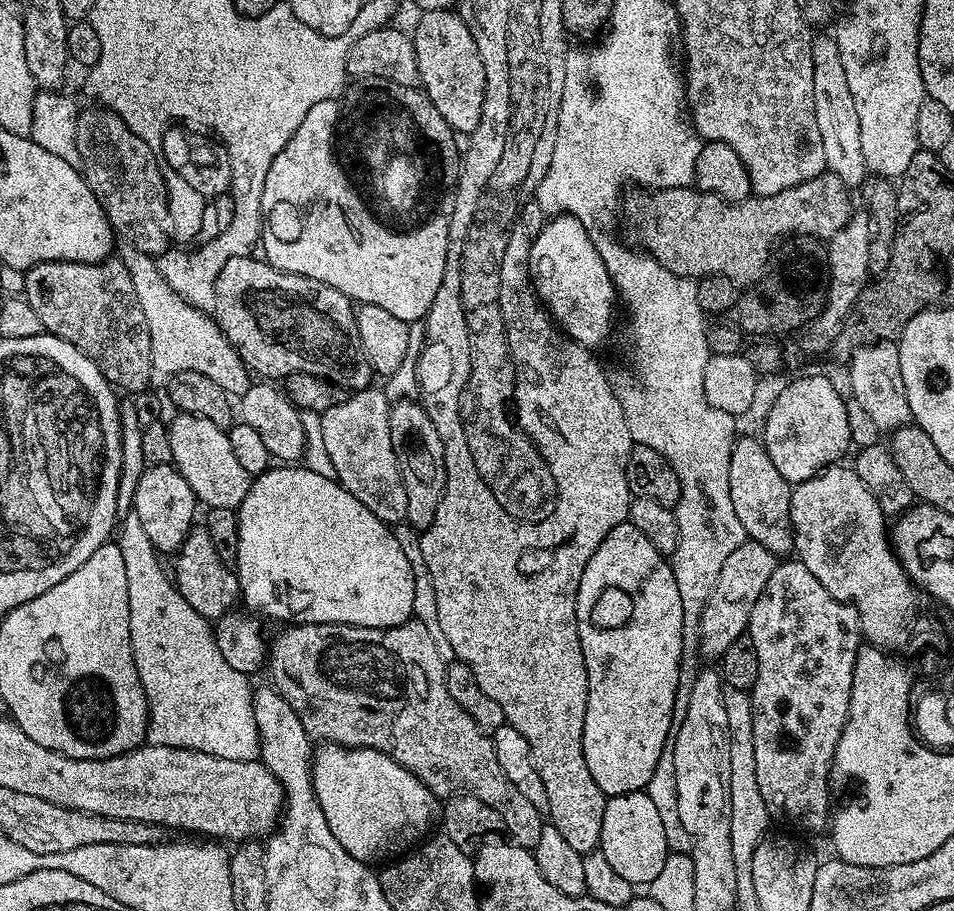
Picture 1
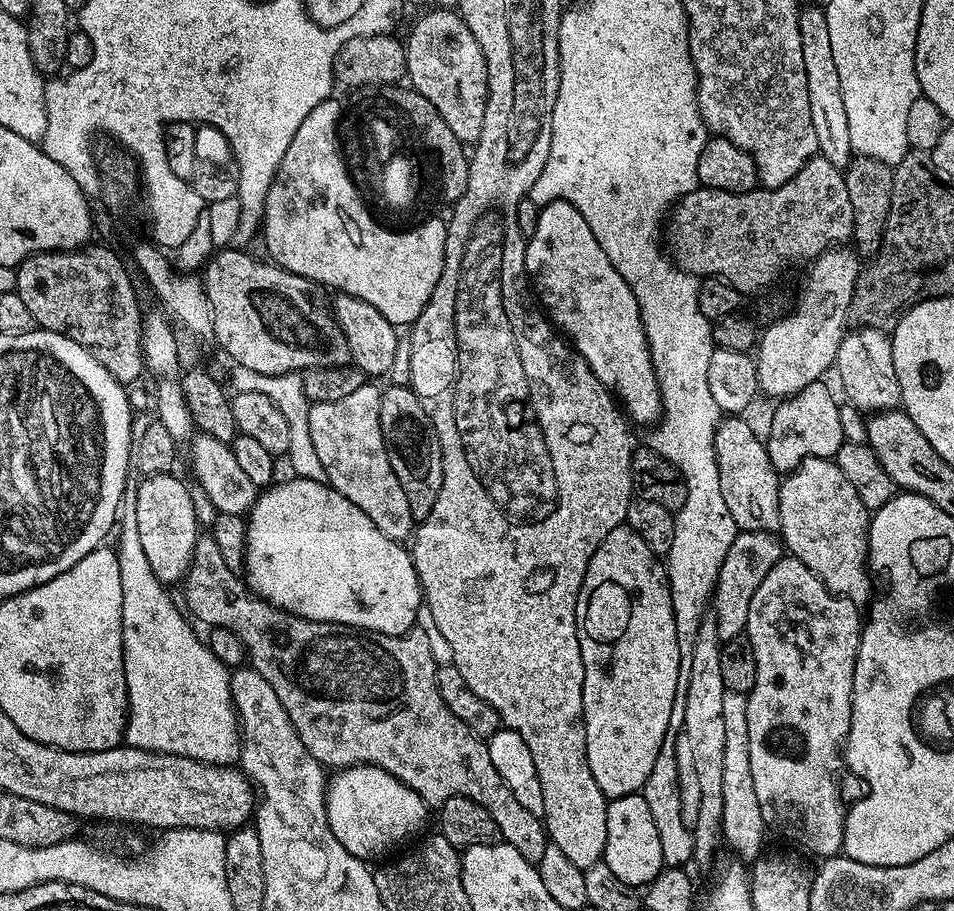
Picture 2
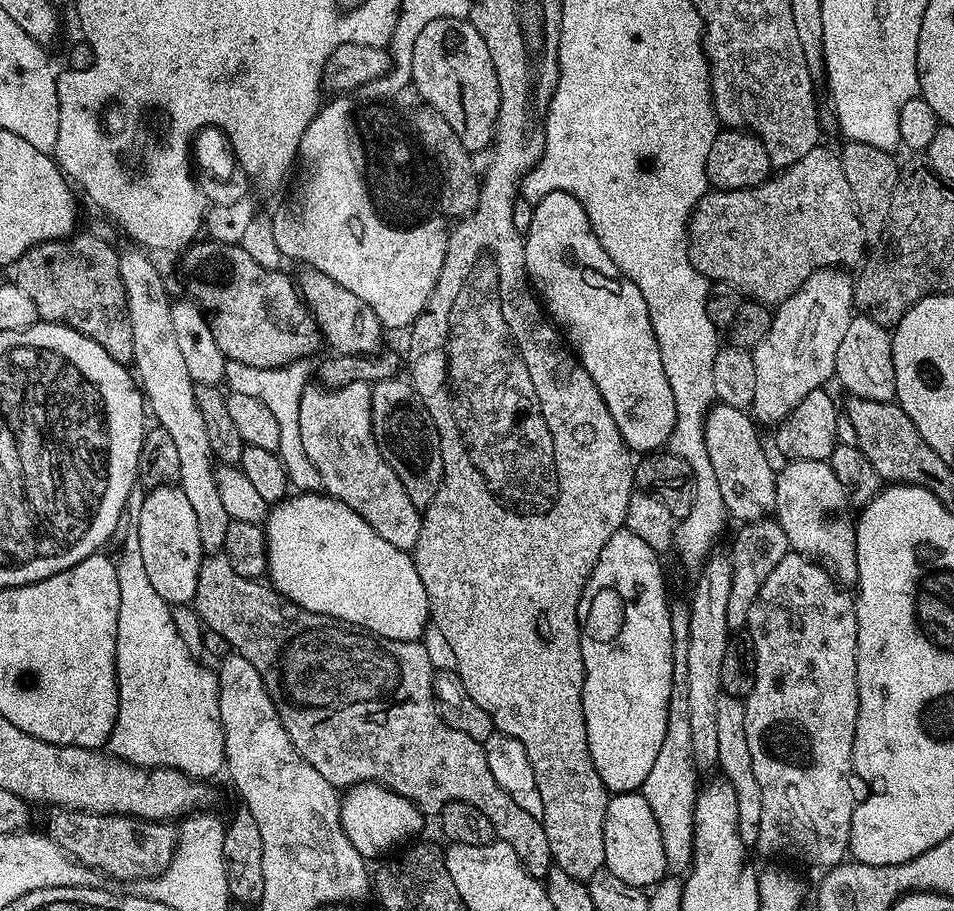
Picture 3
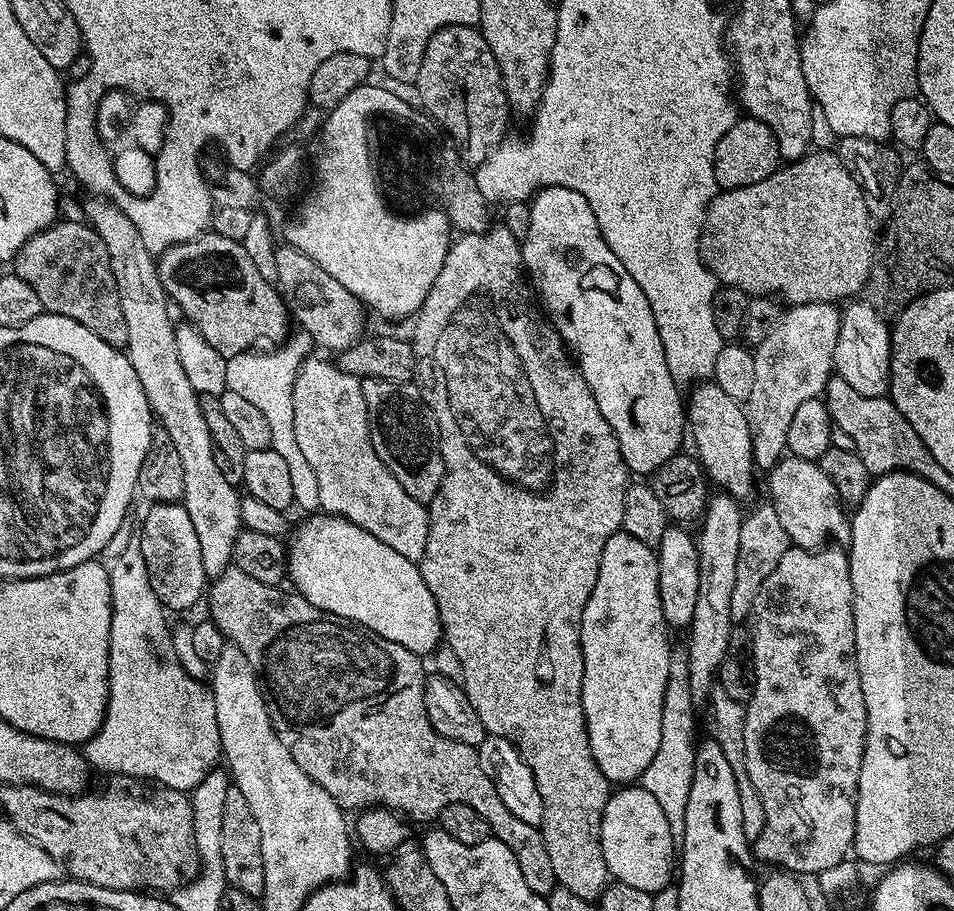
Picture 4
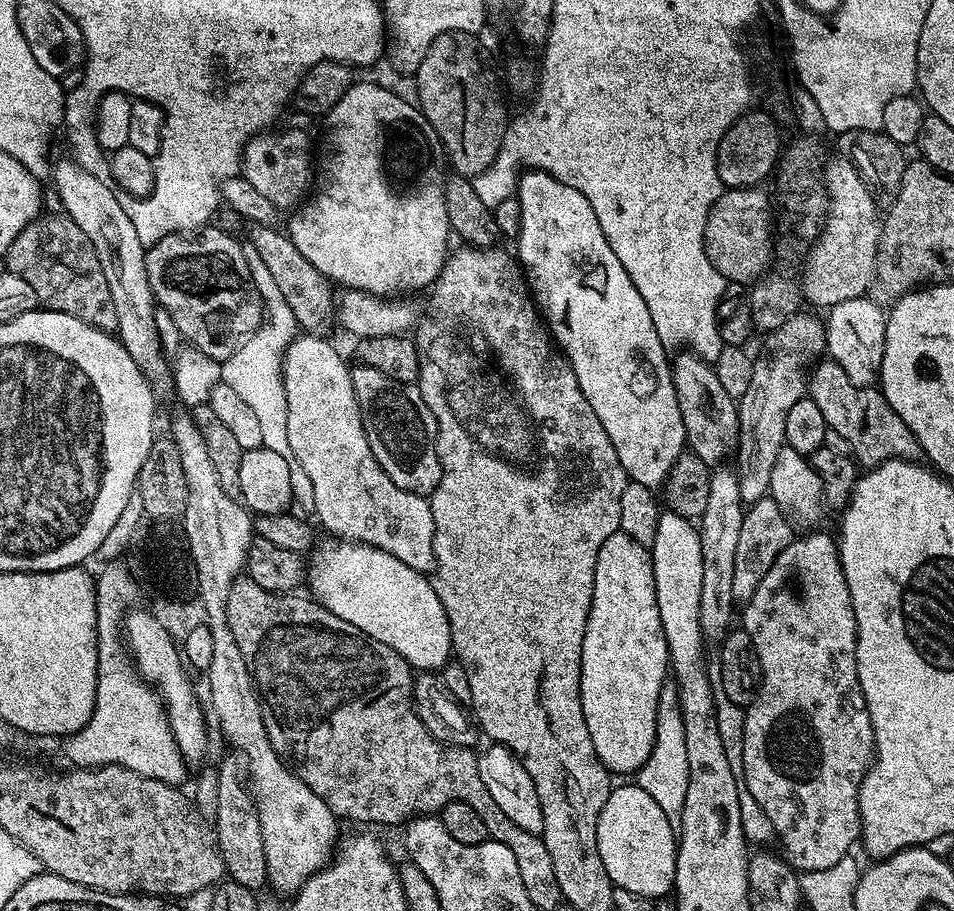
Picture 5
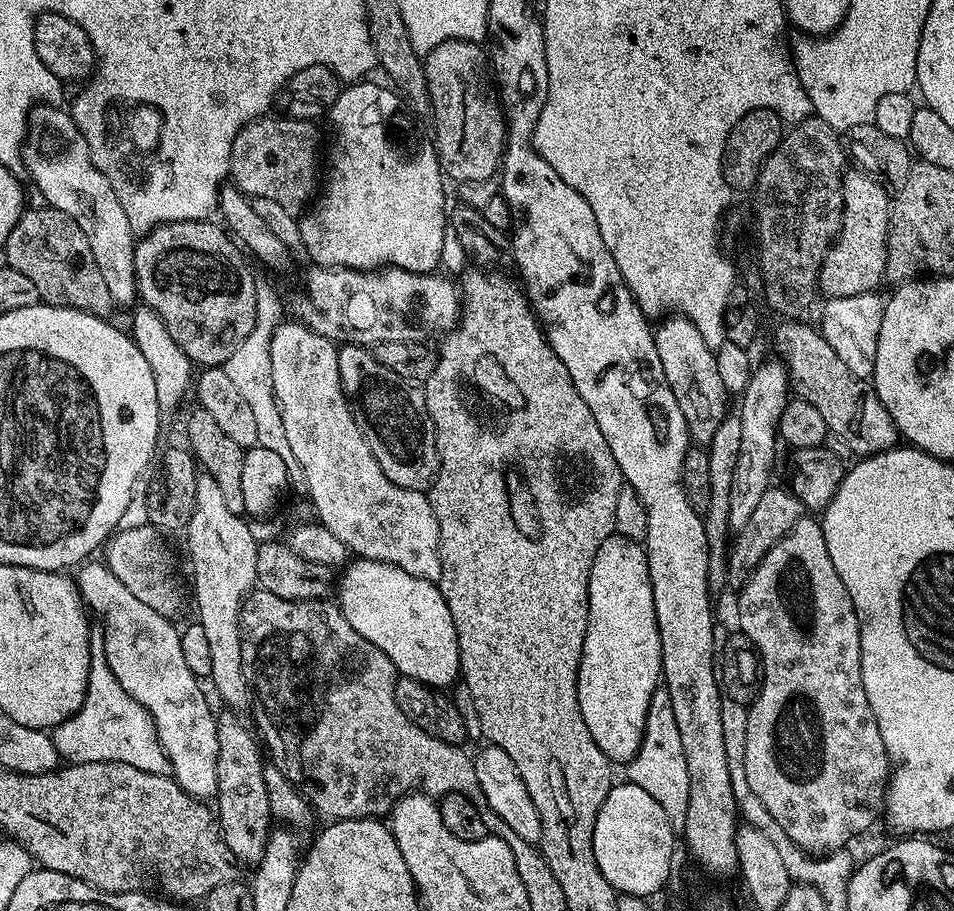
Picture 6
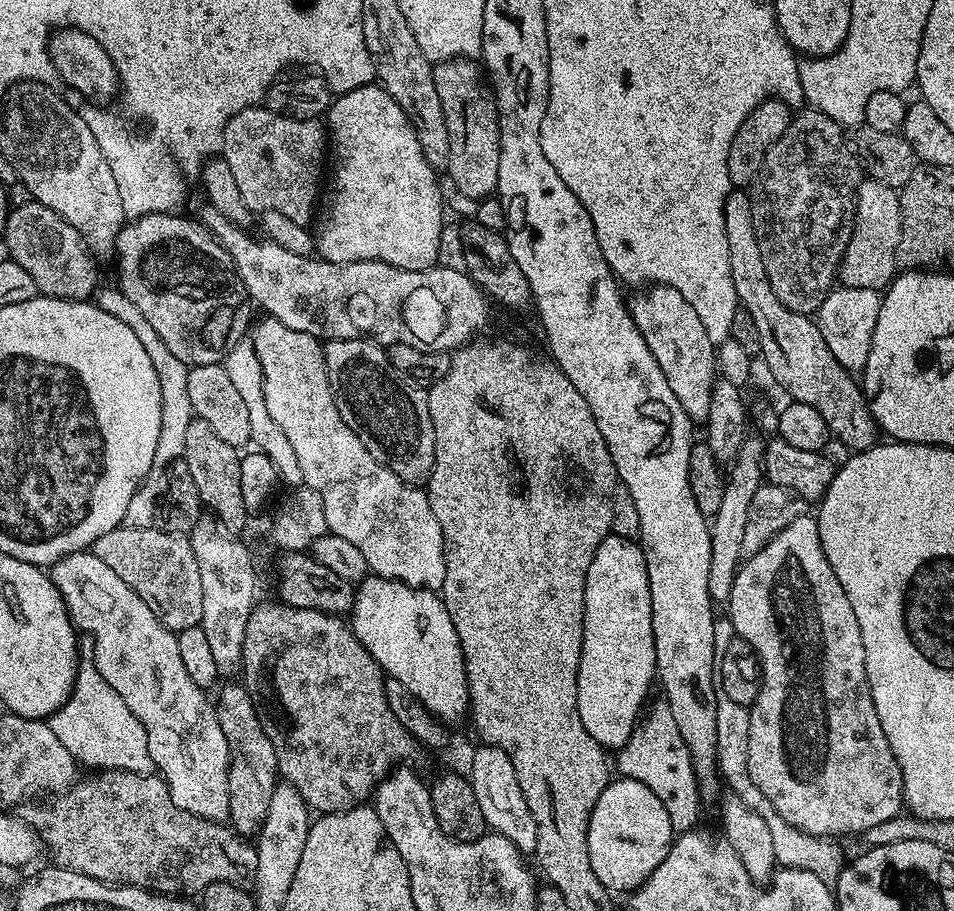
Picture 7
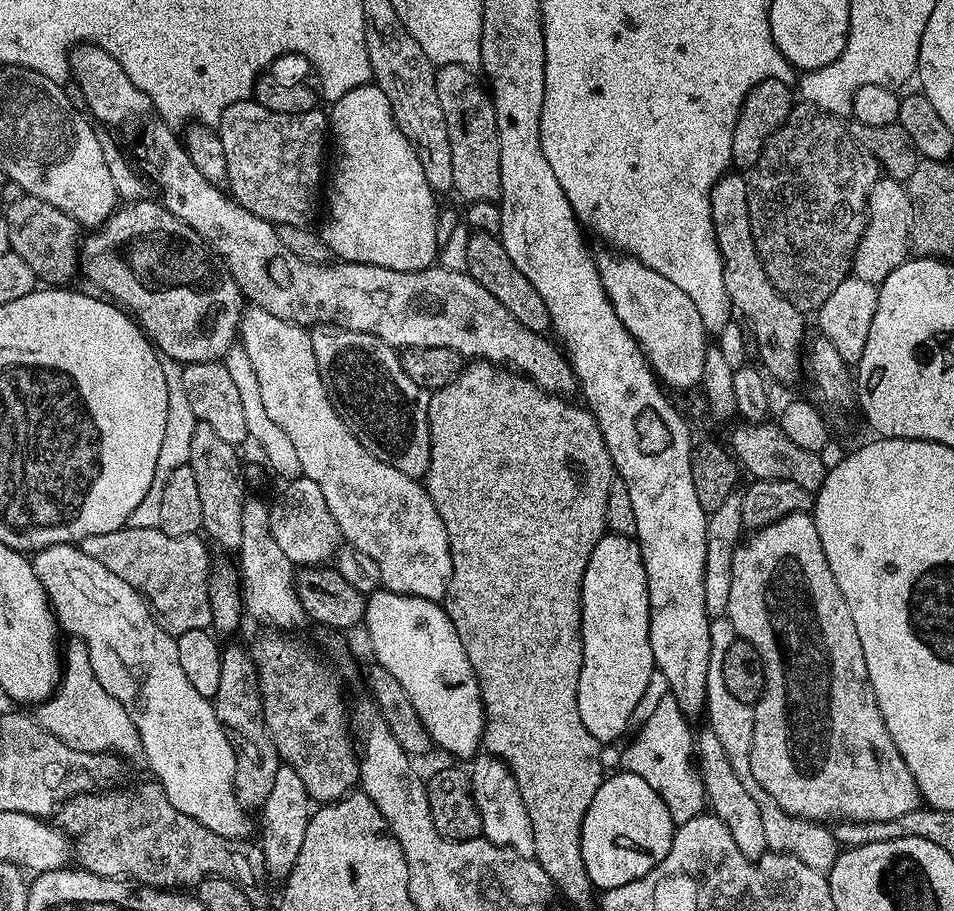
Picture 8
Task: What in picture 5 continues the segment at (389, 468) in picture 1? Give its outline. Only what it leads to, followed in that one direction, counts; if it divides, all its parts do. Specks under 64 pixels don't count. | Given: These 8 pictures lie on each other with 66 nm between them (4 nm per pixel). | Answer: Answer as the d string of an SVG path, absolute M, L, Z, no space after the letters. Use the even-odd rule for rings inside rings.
M300 334L289 344L288 349L284 351L284 385L286 386L286 436L290 438L290 448L294 450L296 460L302 462L302 470L310 477L310 482L314 485L314 515L324 523L324 528L328 534L333 534L341 540L355 540L357 544L369 544L378 550L386 550L386 554L394 554L398 562L406 562L414 570L425 574L431 573L436 567L434 562L434 514L432 505L425 497L402 490L402 486L394 486L382 470L382 466L374 458L374 450L370 450L370 442L366 438L366 430L362 422L360 407L354 394L354 382L352 381L352 368L350 364L340 357L340 352L331 344L331 339L322 336L309 336Z

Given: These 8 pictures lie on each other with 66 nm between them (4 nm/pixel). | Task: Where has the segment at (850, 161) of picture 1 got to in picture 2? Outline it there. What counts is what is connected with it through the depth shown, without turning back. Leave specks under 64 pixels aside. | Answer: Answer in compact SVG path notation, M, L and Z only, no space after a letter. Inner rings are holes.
M805 5L799 14L799 34L802 37L802 58L806 67L807 89L809 91L810 116L819 144L819 155L834 166L844 169L854 156L850 146L849 122L846 106L842 99L838 69L831 51L830 30L827 29L823 7Z

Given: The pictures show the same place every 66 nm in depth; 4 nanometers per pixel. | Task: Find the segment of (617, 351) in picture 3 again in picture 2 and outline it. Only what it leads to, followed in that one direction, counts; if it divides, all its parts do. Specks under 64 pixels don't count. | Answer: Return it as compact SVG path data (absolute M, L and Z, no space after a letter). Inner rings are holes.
M555 200L540 209L538 226L534 234L527 237L524 245L524 270L530 277L531 287L549 321L567 337L571 347L616 397L627 419L633 425L655 425L664 407L654 362L648 349L648 339L642 326L638 298L634 298L634 290L630 290L626 278L622 278L622 274L614 270L610 258L606 258L606 250L598 246L598 238L594 238L590 226L586 226L586 218L578 214L576 204Z

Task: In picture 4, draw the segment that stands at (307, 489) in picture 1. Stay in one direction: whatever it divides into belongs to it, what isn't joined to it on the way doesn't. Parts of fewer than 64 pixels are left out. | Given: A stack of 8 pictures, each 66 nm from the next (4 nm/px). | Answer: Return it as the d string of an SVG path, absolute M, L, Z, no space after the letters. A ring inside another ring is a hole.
M308 514L303 519L296 533L295 528L291 533L292 541L286 544L286 576L289 581L292 579L291 587L304 596L306 602L376 636L398 642L398 646L406 646L406 650L415 652L421 658L441 647L438 606L434 602L434 594L430 594L430 586L426 586L422 578L417 561L402 558L398 550L390 550L386 542L378 542L374 534L366 534L362 526L354 526L354 522L341 516Z

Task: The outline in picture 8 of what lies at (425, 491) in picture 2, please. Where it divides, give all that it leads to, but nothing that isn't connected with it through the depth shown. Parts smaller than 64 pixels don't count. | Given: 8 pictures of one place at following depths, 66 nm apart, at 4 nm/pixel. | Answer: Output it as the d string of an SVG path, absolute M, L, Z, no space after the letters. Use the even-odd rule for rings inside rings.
M333 324L315 325L310 335L322 386L346 430L350 430L374 458L386 462L386 466L394 466L394 470L402 470L402 474L415 480L427 477L430 392L406 378L397 349L374 334L362 334Z

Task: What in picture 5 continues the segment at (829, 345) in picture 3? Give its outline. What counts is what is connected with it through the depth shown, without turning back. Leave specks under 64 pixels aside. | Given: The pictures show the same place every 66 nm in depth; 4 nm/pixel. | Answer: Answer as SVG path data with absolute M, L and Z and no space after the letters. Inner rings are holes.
M804 315L791 316L782 327L767 333L764 353L753 359L750 386L738 402L740 434L734 449L734 467L740 499L748 506L768 495L774 458L778 458L778 450L786 447L787 415L794 404L806 396L810 365L826 348L825 321L821 317L819 320L816 316Z

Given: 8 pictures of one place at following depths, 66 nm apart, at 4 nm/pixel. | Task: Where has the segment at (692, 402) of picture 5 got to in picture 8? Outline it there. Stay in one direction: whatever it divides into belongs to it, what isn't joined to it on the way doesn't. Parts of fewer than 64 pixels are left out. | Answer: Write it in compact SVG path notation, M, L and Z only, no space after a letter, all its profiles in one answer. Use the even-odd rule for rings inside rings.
M608 252L597 255L595 261L602 286L614 306L614 314L622 318L622 326L626 326L626 330L635 338L648 357L653 372L669 389L699 389L710 336L704 330L698 306L694 306L688 295L678 290L678 286L674 286L670 278L662 278L658 270L650 270L650 266L646 266L635 256Z

